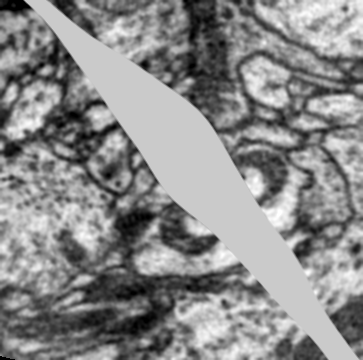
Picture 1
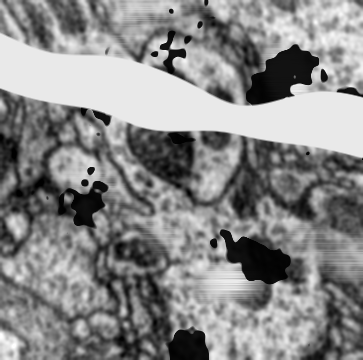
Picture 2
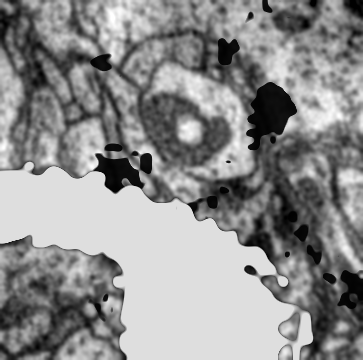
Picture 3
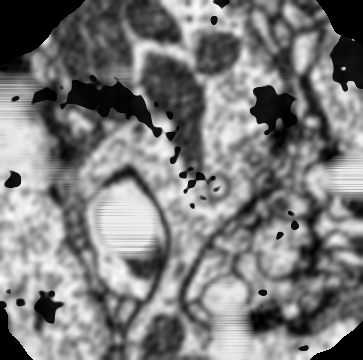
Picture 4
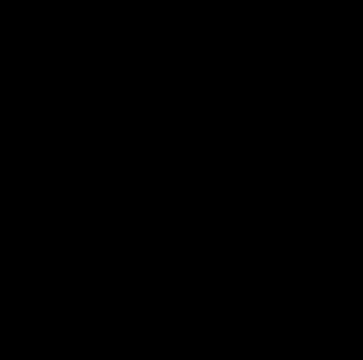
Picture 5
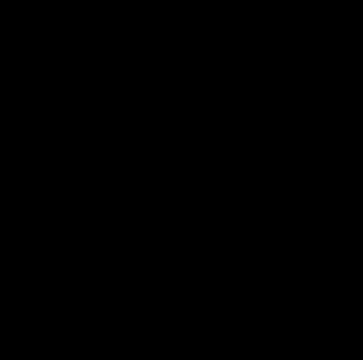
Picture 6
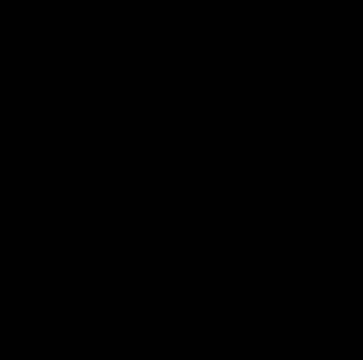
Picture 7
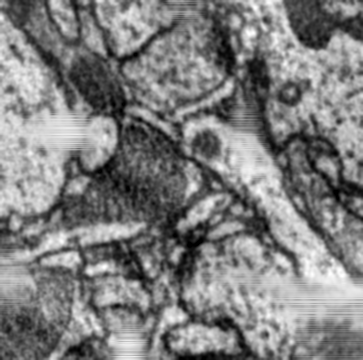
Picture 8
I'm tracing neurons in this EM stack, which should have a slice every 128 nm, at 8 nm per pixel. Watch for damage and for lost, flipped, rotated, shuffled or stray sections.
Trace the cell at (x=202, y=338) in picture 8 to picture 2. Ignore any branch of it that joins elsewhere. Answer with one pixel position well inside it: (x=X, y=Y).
(x=102, y=323)

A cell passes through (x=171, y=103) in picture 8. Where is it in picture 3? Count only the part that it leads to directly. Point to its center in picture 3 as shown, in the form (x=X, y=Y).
(x=188, y=49)

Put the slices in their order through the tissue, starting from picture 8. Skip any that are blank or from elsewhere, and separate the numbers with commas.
8, 1, 3, 2, 4

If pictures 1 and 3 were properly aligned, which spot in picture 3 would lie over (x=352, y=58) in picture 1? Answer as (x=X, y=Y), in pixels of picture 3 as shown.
(x=25, y=62)

